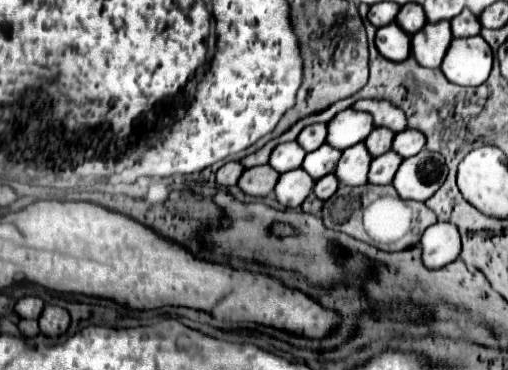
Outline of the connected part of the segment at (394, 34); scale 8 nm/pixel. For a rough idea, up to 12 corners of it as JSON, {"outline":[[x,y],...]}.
{"outline":[[393,24],[377,30],[381,56],[401,62],[409,56],[411,38]]}

